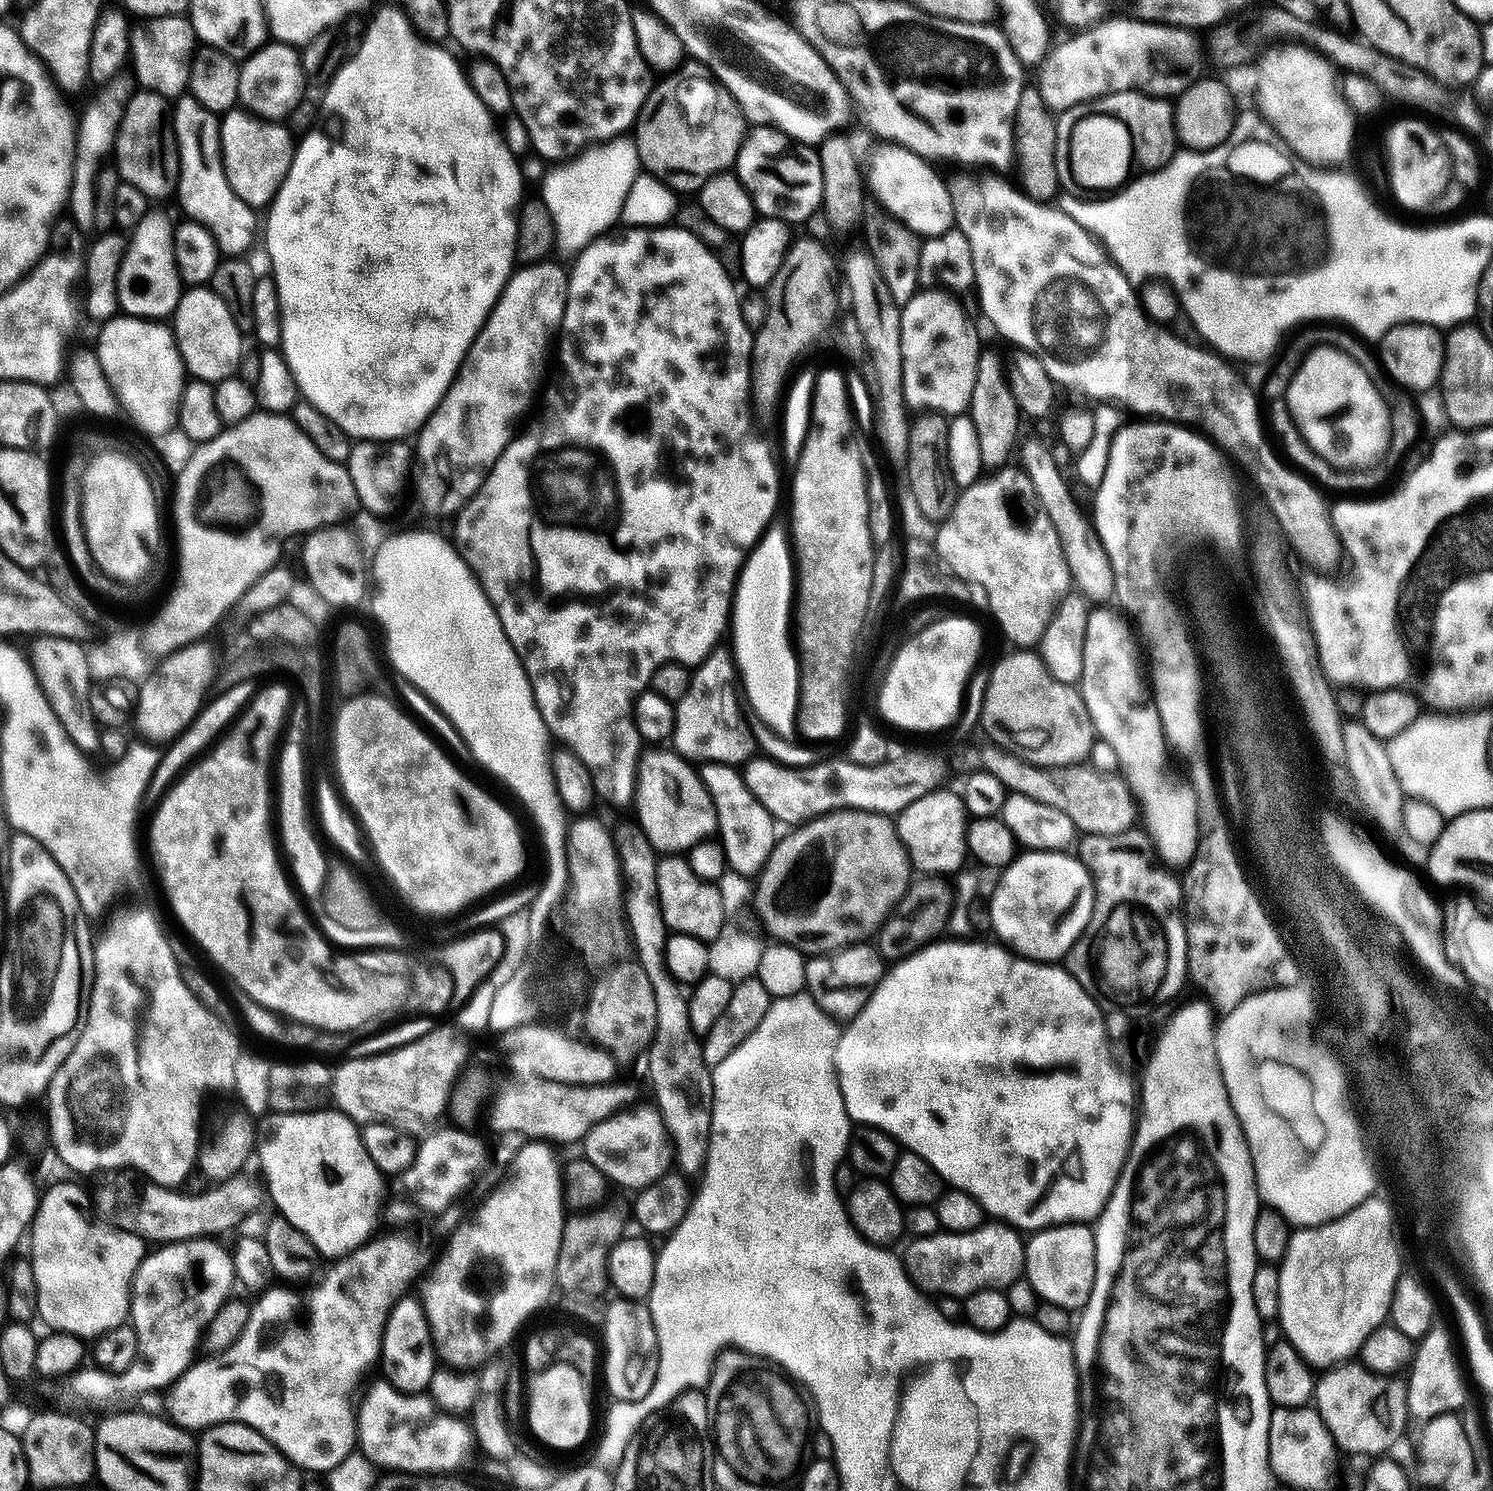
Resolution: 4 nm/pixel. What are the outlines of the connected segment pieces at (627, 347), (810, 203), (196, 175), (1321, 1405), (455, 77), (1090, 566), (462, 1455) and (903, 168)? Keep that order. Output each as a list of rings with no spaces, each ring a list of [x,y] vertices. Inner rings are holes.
[[[678,226],[661,227],[621,227],[621,232],[613,231],[611,234],[597,236],[595,240],[588,243],[580,252],[576,253],[571,261],[572,268],[568,272],[568,293],[564,303],[564,317],[558,329],[558,344],[560,340],[560,369],[552,380],[548,389],[545,387],[542,392],[544,405],[540,408],[540,417],[525,430],[517,435],[504,447],[504,453],[494,461],[489,468],[487,476],[480,489],[468,499],[468,503],[460,509],[456,520],[456,537],[454,543],[460,557],[468,563],[468,569],[476,577],[476,581],[484,588],[488,595],[489,602],[494,606],[498,618],[502,622],[502,630],[506,630],[506,638],[510,638],[512,649],[518,654],[522,666],[528,675],[528,681],[534,694],[534,702],[544,719],[544,725],[548,727],[549,733],[561,740],[563,747],[575,754],[582,763],[587,766],[592,775],[592,781],[596,787],[597,797],[608,804],[633,803],[636,795],[636,764],[640,761],[642,741],[638,730],[632,721],[632,707],[637,696],[651,685],[654,670],[663,664],[682,664],[695,666],[702,663],[710,655],[713,648],[717,647],[720,635],[725,635],[730,624],[730,613],[733,605],[733,591],[736,587],[737,576],[743,567],[748,553],[755,547],[757,540],[763,535],[766,528],[773,523],[772,515],[776,512],[776,503],[780,500],[780,480],[772,476],[776,468],[772,465],[772,456],[762,441],[756,440],[752,434],[752,420],[750,413],[750,385],[752,382],[752,342],[754,339],[753,329],[742,322],[742,310],[740,309],[741,293],[736,293],[732,285],[733,277],[724,268],[720,257],[702,243],[694,234],[682,230]]]
[[[756,126],[745,135],[740,153],[736,156],[734,175],[746,186],[757,213],[769,220],[783,220],[789,226],[800,224],[822,208],[822,166],[820,153],[811,144],[793,140],[786,133],[771,126]]]
[[[185,94],[175,101],[171,109],[172,129],[176,135],[176,149],[180,151],[180,180],[176,183],[175,199],[180,199],[180,208],[187,219],[196,220],[214,238],[218,250],[225,257],[240,258],[253,247],[258,240],[258,220],[256,224],[257,209],[251,208],[234,190],[230,190],[230,182],[226,182],[224,173],[224,159],[220,153],[220,120],[217,113],[206,110],[202,102],[198,102],[190,94]]]
[[[1345,1362],[1335,1365],[1323,1373],[1324,1377],[1316,1380],[1314,1393],[1314,1407],[1326,1430],[1333,1436],[1333,1442],[1341,1453],[1349,1452],[1352,1456],[1368,1456],[1376,1458],[1387,1448],[1396,1444],[1396,1439],[1409,1427],[1408,1417],[1408,1386],[1403,1379],[1392,1376],[1381,1376],[1378,1372],[1372,1372],[1360,1362]]]
[[[399,6],[378,8],[371,13],[371,16],[373,15],[372,21],[369,22],[368,29],[365,30],[364,37],[361,38],[360,45],[356,48],[356,53],[340,69],[337,67],[331,73],[331,76],[333,75],[332,81],[329,82],[328,89],[324,92],[324,101],[319,101],[318,104],[318,123],[303,133],[295,145],[292,161],[290,162],[290,170],[286,174],[282,186],[276,191],[276,197],[273,198],[270,207],[267,209],[268,221],[265,224],[263,221],[262,224],[262,244],[269,252],[270,262],[272,263],[270,275],[272,281],[276,283],[276,289],[278,290],[280,325],[282,326],[279,347],[282,349],[286,362],[294,374],[299,395],[303,399],[309,400],[318,410],[322,410],[322,414],[326,414],[326,418],[334,421],[349,438],[355,438],[357,441],[375,440],[377,442],[391,442],[401,438],[408,438],[408,435],[411,437],[413,433],[423,428],[428,417],[432,415],[433,409],[440,405],[440,399],[444,397],[446,390],[452,385],[452,380],[456,376],[456,371],[460,369],[460,363],[463,362],[464,355],[466,355],[468,348],[474,342],[474,338],[479,334],[481,326],[484,325],[484,319],[492,313],[492,308],[496,305],[500,291],[504,289],[509,276],[512,275],[514,265],[517,263],[516,221],[522,197],[525,195],[523,192],[524,188],[526,188],[526,181],[520,175],[520,165],[517,157],[504,145],[504,137],[497,121],[496,124],[492,121],[495,120],[493,113],[489,112],[487,106],[482,102],[482,98],[478,98],[478,94],[474,94],[462,64],[460,68],[459,62],[444,49],[444,46],[431,40],[425,40],[412,27],[412,23],[404,15],[403,8]]]
[[[1028,440],[1018,452],[1019,467],[1028,475],[1030,482],[1034,482],[1036,503],[1042,510],[1046,510],[1046,518],[1054,526],[1058,534],[1058,542],[1062,542],[1062,554],[1066,558],[1068,573],[1072,576],[1075,591],[1089,602],[1108,602],[1114,596],[1114,570],[1110,570],[1110,558],[1098,538],[1092,521],[1082,509],[1076,505],[1052,452],[1040,440]]]
[[[380,1378],[377,1379],[377,1384],[372,1384],[368,1388],[368,1393],[364,1396],[364,1401],[359,1401],[358,1411],[356,1413],[356,1439],[358,1441],[358,1448],[361,1453],[364,1454],[372,1465],[375,1465],[380,1470],[391,1470],[394,1472],[408,1472],[408,1473],[455,1473],[460,1463],[468,1456],[468,1451],[473,1451],[474,1437],[472,1435],[472,1429],[467,1423],[464,1424],[459,1415],[442,1413],[432,1403],[431,1399],[424,1394],[409,1394],[407,1392],[399,1392],[392,1384],[389,1384],[387,1380]]]
[[[895,142],[877,143],[877,148],[868,156],[868,169],[865,167],[862,172],[866,181],[867,191],[871,199],[879,204],[884,211],[888,212],[896,220],[901,220],[911,232],[915,232],[921,238],[937,236],[953,227],[954,206],[950,202],[950,194],[945,177],[940,177],[935,172],[933,165],[916,152],[904,148]]]

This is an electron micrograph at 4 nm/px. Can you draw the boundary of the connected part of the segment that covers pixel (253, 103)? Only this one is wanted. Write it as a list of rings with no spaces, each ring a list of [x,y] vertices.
[[[266,42],[240,64],[239,103],[262,120],[280,122],[295,112],[296,105],[301,103],[304,83],[306,77],[300,64],[300,52],[291,44]]]

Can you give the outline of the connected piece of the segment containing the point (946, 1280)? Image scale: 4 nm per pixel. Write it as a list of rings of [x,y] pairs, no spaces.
[[[985,1222],[975,1228],[973,1232],[945,1232],[941,1230],[933,1236],[918,1236],[909,1239],[907,1241],[909,1243],[908,1249],[902,1252],[902,1259],[908,1270],[908,1279],[916,1288],[928,1294],[936,1292],[937,1297],[958,1296],[963,1298],[987,1288],[1007,1290],[1015,1280],[1021,1279],[1024,1271],[1025,1241],[1022,1236],[1020,1240],[1020,1236],[1021,1233],[1017,1229],[1003,1222]]]

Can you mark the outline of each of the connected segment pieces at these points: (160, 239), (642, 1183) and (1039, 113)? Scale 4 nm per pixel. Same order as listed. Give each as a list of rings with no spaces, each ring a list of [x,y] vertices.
[[[150,210],[142,222],[131,229],[126,241],[127,248],[117,276],[119,311],[125,316],[140,316],[143,320],[163,321],[171,317],[182,291],[178,266],[174,262],[174,220],[164,212]]]
[[[629,1106],[598,1122],[598,1126],[590,1129],[582,1141],[582,1156],[592,1162],[613,1185],[621,1184],[631,1190],[645,1188],[650,1182],[662,1178],[674,1164],[672,1141],[659,1108],[636,1107]]]
[[[1024,87],[1018,98],[1018,110],[1014,114],[1014,122],[1016,124],[1012,127],[1012,142],[1018,187],[1032,200],[1051,201],[1053,199],[1051,196],[1055,197],[1060,188],[1056,169],[1056,121],[1053,113],[1042,102],[1039,87]]]

